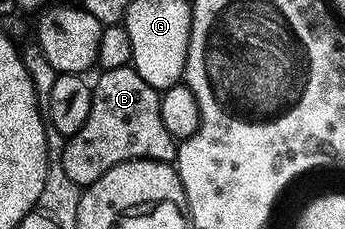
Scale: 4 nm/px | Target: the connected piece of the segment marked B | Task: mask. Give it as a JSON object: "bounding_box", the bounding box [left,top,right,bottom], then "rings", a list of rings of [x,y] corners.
{"bounding_box":[61,66,178,186],"rings":[[[129,66],[106,70],[92,84],[90,114],[78,134],[67,137],[61,164],[66,175],[79,186],[98,182],[106,170],[127,160],[157,160],[172,164],[178,142],[162,123],[160,92]]]}

